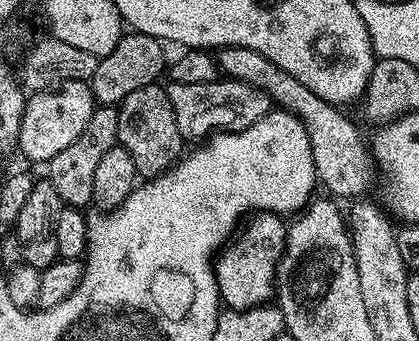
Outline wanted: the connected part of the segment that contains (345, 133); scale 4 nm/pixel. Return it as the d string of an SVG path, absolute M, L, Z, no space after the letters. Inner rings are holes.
M222 46L215 51L214 57L221 75L266 92L268 99L279 109L289 110L295 118L302 120L306 136L310 136L316 181L323 189L325 186L329 190L325 190L329 195L337 199L348 198L347 200L367 195L364 193L371 188L372 177L375 179L378 174L376 164L372 160L366 138L360 135L359 128L344 115L345 111L341 107L322 100L322 96L314 96L314 92L310 92L306 84L294 80L290 72L282 72L278 64L266 60L266 56L262 56L262 52L254 52L254 48Z

